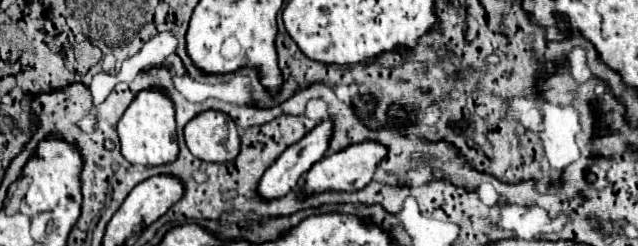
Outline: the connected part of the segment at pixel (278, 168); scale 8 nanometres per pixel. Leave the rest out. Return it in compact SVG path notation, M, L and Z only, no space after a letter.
M326 120L322 124L318 124L310 134L306 134L306 138L302 138L300 142L292 144L290 148L286 148L282 152L282 156L264 172L264 176L260 178L258 182L258 196L262 200L276 200L276 198L282 198L286 196L288 192L296 190L298 182L302 180L302 176L318 162L324 158L324 152L328 150L328 140L330 140L330 134L332 134L332 122Z

